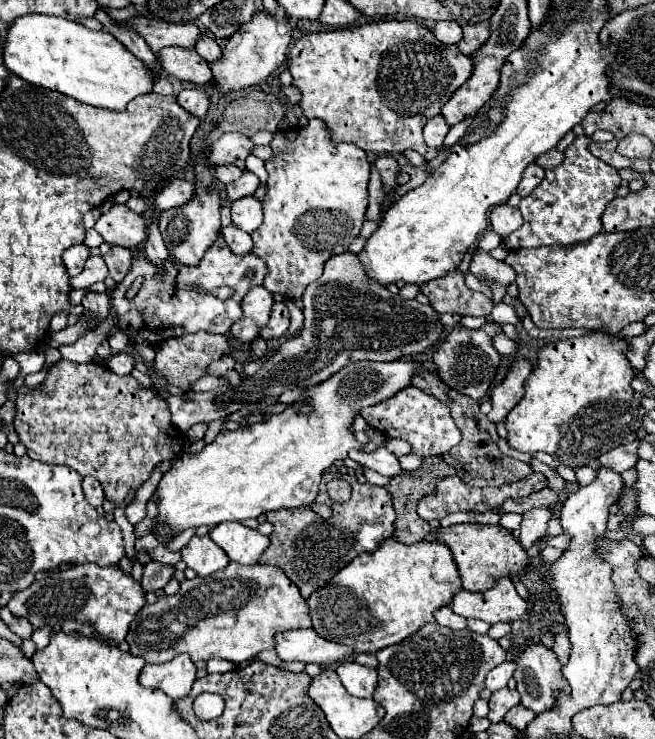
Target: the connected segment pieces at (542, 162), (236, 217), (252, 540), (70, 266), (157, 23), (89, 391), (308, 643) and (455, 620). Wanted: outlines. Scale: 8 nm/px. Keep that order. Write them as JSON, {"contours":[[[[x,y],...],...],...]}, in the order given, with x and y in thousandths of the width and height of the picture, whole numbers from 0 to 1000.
{"contours":[[[[840,203],[840,206],[827,208],[827,211],[821,211],[821,214],[815,217],[815,222],[821,222],[824,227],[846,227],[846,225],[852,225],[858,217],[861,217],[858,206],[852,206],[852,203]]],[[[388,265],[354,273],[354,303],[373,314],[388,314],[400,303],[400,273]]],[[[366,706],[333,709],[324,714],[321,728],[348,750],[351,758],[366,763],[391,763],[397,750],[412,739],[412,728]]],[[[128,330],[104,336],[104,338],[98,341],[98,346],[95,346],[95,352],[98,352],[98,357],[101,357],[101,365],[104,365],[104,373],[122,371],[128,355],[134,352],[134,346],[137,346],[137,341],[134,341],[134,336],[131,336]]],[[[208,24],[202,30],[189,30],[198,38],[208,38],[208,43],[223,54],[229,68],[235,70],[238,78],[244,78],[244,68],[256,62],[272,62],[281,68],[293,68],[299,57],[308,49],[308,41],[287,30],[287,32],[260,32],[250,27],[223,27],[223,24]]],[[[92,487],[76,498],[73,512],[58,522],[58,528],[34,522],[24,541],[27,555],[21,579],[31,590],[31,598],[40,604],[43,617],[70,628],[98,628],[113,633],[125,644],[150,647],[162,666],[162,674],[186,690],[202,679],[208,663],[229,647],[244,625],[266,622],[281,609],[284,595],[278,590],[269,590],[256,549],[232,528],[223,528],[208,512],[180,509],[153,490],[116,493]]],[[[479,850],[427,855],[427,861],[421,861],[421,882],[437,896],[458,893],[464,899],[479,896],[489,901],[522,896],[540,885],[534,874],[495,866]]],[[[678,820],[666,828],[666,842],[672,847],[687,850],[687,853],[708,853],[711,850],[711,839],[705,834],[696,834],[687,820]]]]}

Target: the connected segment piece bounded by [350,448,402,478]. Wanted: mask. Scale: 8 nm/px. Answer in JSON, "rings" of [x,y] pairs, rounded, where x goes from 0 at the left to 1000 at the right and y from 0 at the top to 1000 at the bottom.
{"rings":[[[574,606],[571,612],[562,612],[562,614],[559,612],[556,614],[534,612],[534,620],[540,620],[544,625],[550,625],[550,628],[556,628],[556,631],[562,631],[562,633],[568,633],[592,647],[605,644],[605,639],[614,636],[608,628],[608,620],[592,606]]]}

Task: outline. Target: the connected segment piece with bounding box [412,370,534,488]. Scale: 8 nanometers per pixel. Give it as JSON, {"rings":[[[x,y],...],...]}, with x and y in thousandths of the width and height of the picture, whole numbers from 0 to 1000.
{"rings":[[[641,501],[635,506],[635,512],[629,512],[629,520],[635,525],[641,525],[644,530],[669,539],[672,544],[684,547],[687,552],[687,560],[696,571],[696,576],[702,579],[705,585],[705,598],[699,604],[693,604],[687,612],[681,612],[675,620],[678,625],[693,633],[696,644],[705,647],[715,658],[769,658],[769,655],[782,655],[788,650],[797,650],[800,644],[809,644],[815,636],[812,631],[803,625],[794,625],[794,622],[785,622],[779,617],[766,617],[760,604],[757,604],[757,595],[760,595],[760,587],[757,587],[757,576],[745,568],[745,563],[733,558],[733,547],[727,541],[721,541],[718,536],[708,536],[696,528],[687,528],[681,520],[672,520],[672,512],[663,506],[663,503],[647,503]]]}

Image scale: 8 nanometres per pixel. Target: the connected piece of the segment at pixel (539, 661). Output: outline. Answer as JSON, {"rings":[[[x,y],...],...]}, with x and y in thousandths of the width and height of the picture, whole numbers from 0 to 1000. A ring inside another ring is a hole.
{"rings":[[[827,871],[806,874],[791,890],[791,907],[785,909],[788,934],[797,942],[797,955],[815,966],[846,958],[855,936],[870,936],[867,923],[858,915],[858,901],[846,882]]]}

